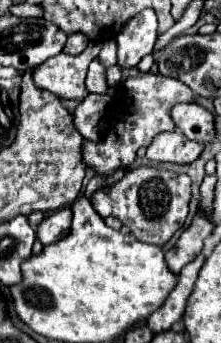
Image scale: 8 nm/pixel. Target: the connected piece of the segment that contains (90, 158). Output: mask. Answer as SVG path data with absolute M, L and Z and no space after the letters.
M146 72L138 78L128 78L106 112L106 132L102 132L102 140L100 142L84 140L82 154L86 166L94 168L94 172L98 174L112 174L116 168L128 170L136 158L138 148L148 146L152 138L158 136L160 132L174 130L172 118L168 116L170 108L178 102L192 100L194 92L186 84L180 84L180 80L166 78L156 72Z

